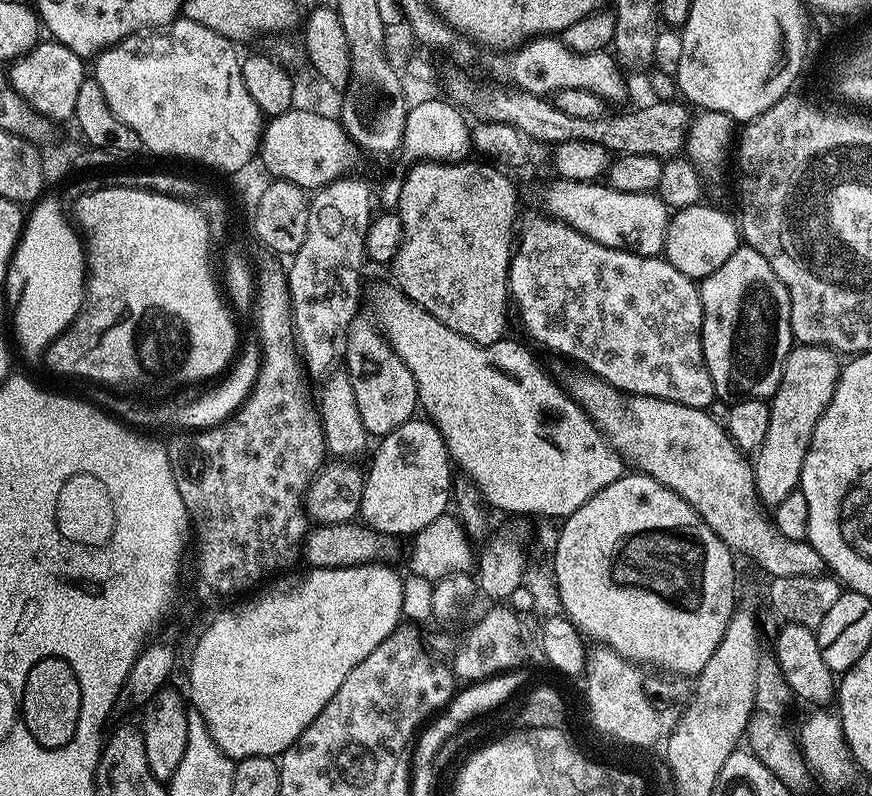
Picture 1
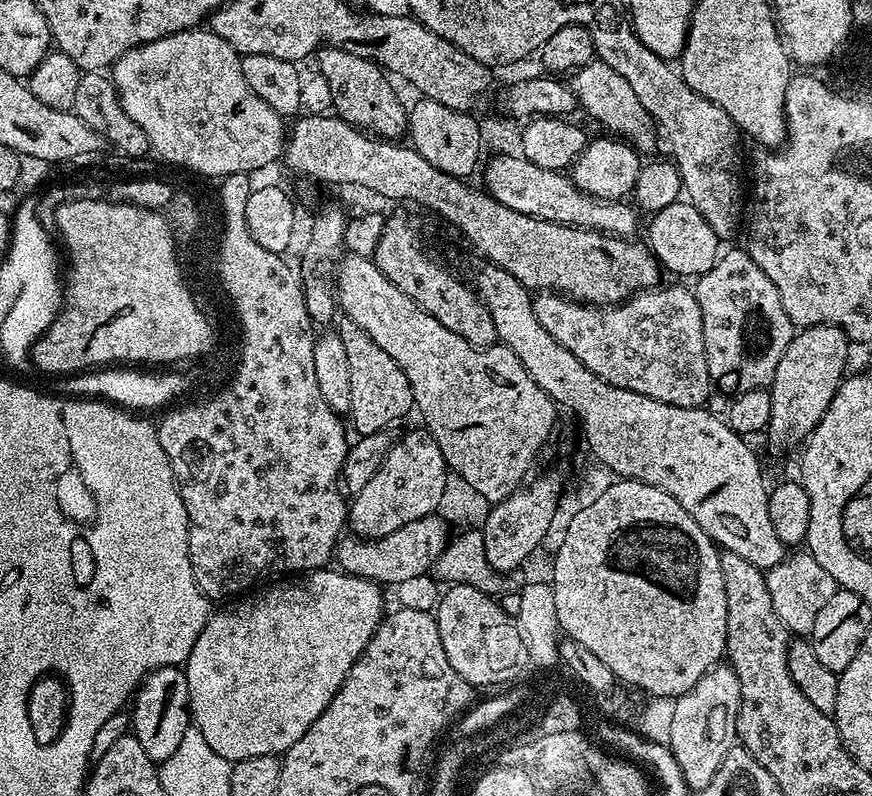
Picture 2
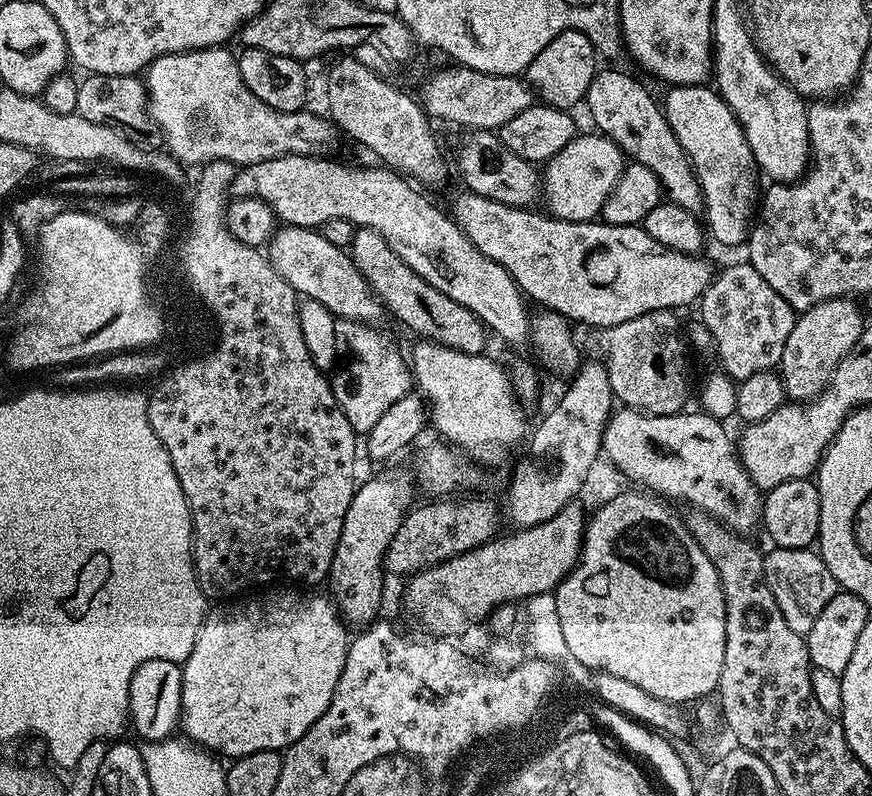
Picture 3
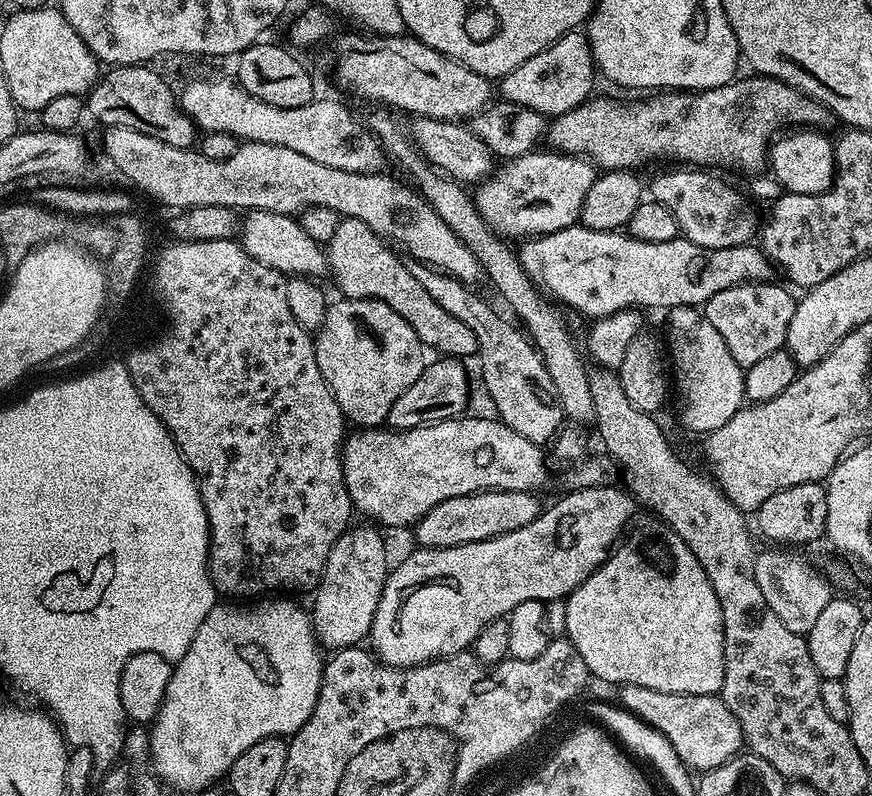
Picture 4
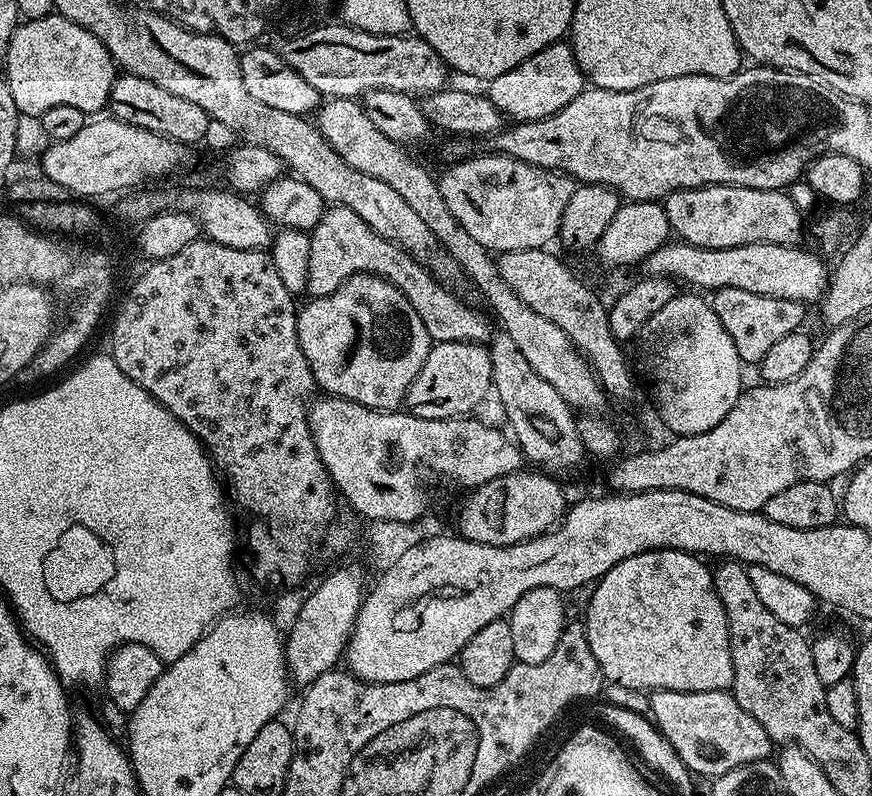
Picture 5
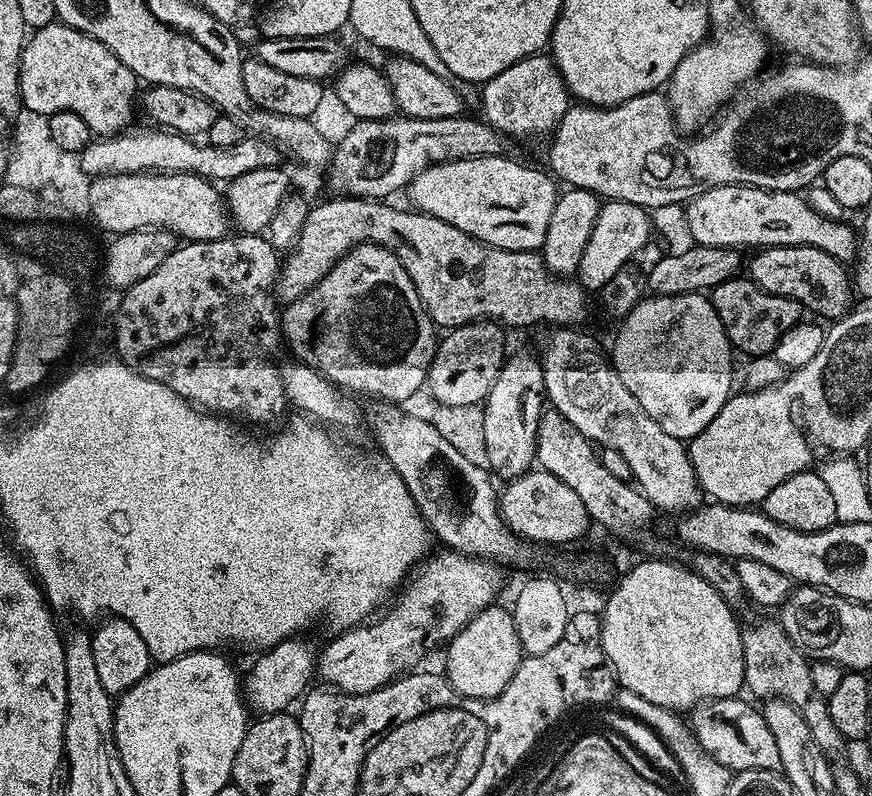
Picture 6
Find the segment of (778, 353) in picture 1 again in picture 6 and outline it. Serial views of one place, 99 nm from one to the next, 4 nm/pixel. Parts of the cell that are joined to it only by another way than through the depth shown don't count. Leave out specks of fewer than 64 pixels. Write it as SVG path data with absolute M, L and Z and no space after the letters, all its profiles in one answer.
M751 278L740 279L727 280L711 289L710 299L712 305L718 314L718 318L722 318L722 326L726 330L728 340L737 353L745 352L748 358L767 357L775 349L778 338L782 338L782 334L786 334L786 330L790 330L790 326L800 323L802 319L800 303L785 296L767 292L758 287Z

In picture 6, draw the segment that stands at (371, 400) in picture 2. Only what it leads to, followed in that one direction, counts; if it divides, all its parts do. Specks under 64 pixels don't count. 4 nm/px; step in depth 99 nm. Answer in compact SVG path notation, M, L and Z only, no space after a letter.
M370 243L360 244L357 248L351 248L309 292L303 292L298 299L291 301L291 303L283 309L282 336L286 341L287 347L288 344L292 347L291 355L299 360L300 363L309 364L315 372L325 376L327 380L331 380L333 384L339 386L341 389L352 390L348 388L357 388L360 392L369 392L367 394L369 397L379 398L385 402L396 402L392 400L403 402L410 398L414 391L425 387L428 371L435 357L438 343L438 329L436 325L432 323L432 319L428 317L428 311L424 308L422 298L418 294L418 290L414 286L410 274L402 266L402 262L396 257L396 253L391 252L389 248L383 248L381 244Z

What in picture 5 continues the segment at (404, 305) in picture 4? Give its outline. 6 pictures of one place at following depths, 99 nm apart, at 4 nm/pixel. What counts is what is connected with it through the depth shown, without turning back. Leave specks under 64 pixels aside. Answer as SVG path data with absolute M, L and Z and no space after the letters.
M339 206L329 207L325 211L324 217L318 222L318 226L310 233L307 295L315 298L334 294L334 290L338 290L338 286L342 286L350 277L357 276L360 272L370 272L373 276L381 276L383 280L388 280L394 286L398 286L398 290L402 290L402 294L406 294L410 306L414 306L418 318L422 318L422 326L426 326L433 342L484 344L489 339L490 331L488 332L487 322L470 305L463 304L450 289L443 288L438 282L440 280L415 257L402 248L396 247L386 238L374 234L374 230L370 230L370 226L366 226L366 222L362 222L362 218L358 218L358 214L354 214L354 210Z

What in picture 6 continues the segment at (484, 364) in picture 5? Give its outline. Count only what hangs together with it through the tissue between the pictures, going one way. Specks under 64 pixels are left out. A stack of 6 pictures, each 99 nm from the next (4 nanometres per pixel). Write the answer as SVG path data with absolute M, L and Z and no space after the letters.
M488 318L447 331L437 343L428 371L426 388L431 398L449 407L483 403L506 359L503 331L497 321Z

